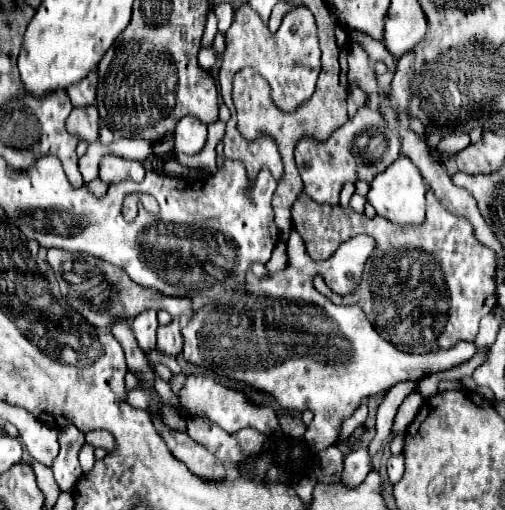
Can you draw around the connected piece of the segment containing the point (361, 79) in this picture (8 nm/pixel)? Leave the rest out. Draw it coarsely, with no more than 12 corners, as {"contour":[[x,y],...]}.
{"contour":[[358,43],[348,55],[348,81],[380,95],[376,73]]}

